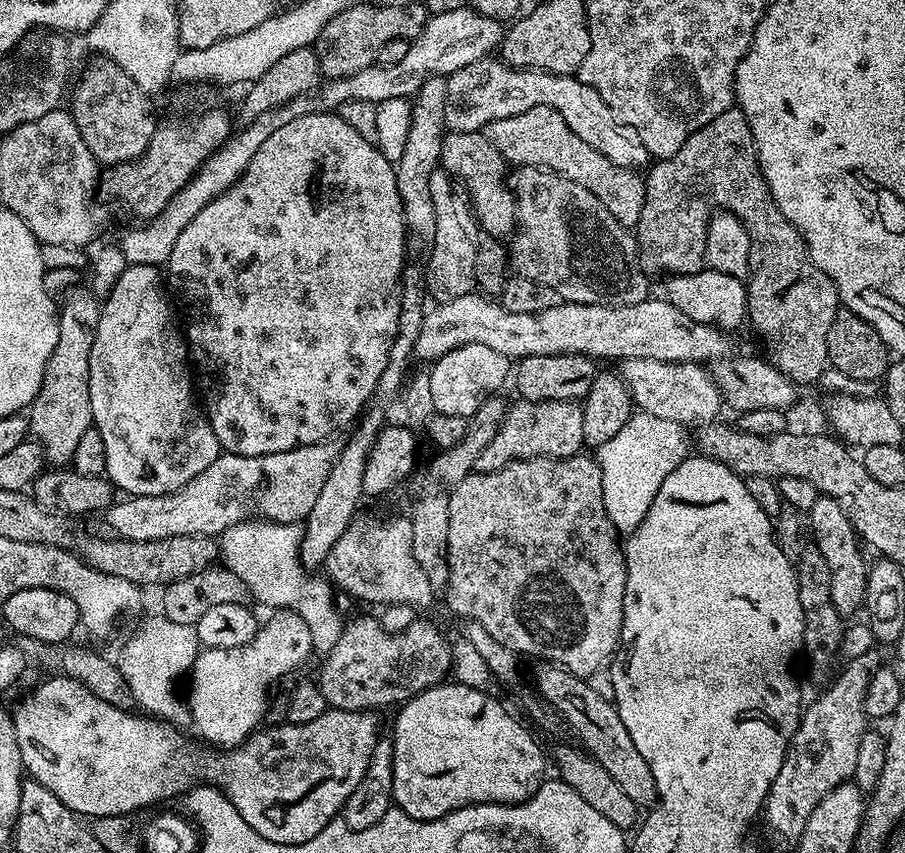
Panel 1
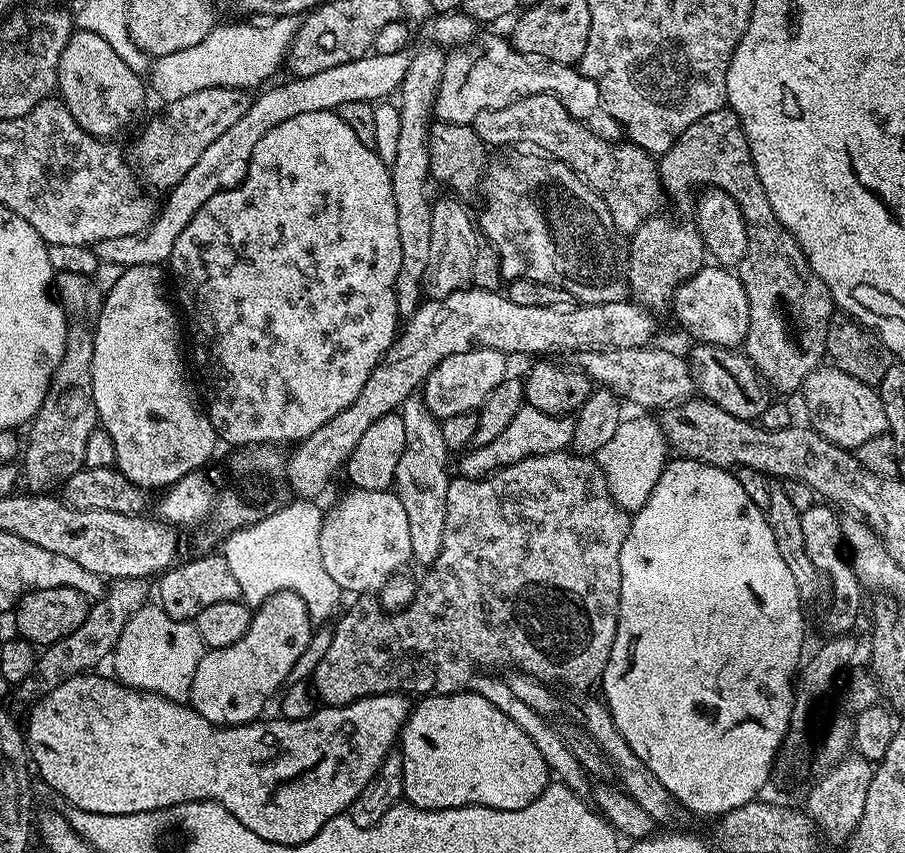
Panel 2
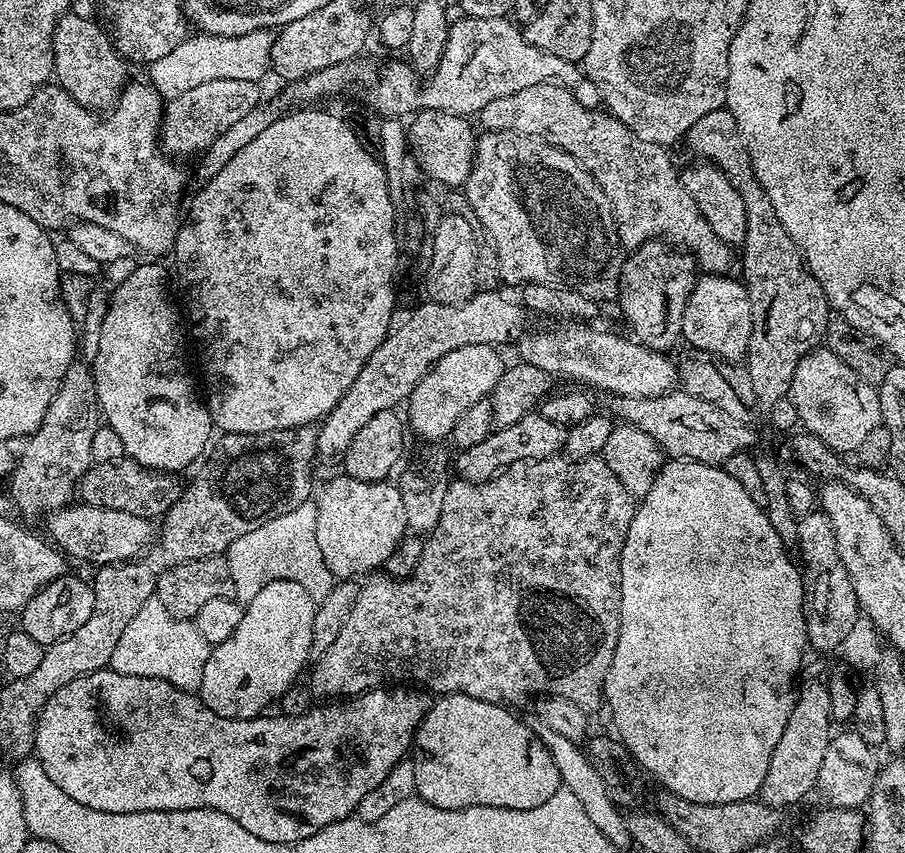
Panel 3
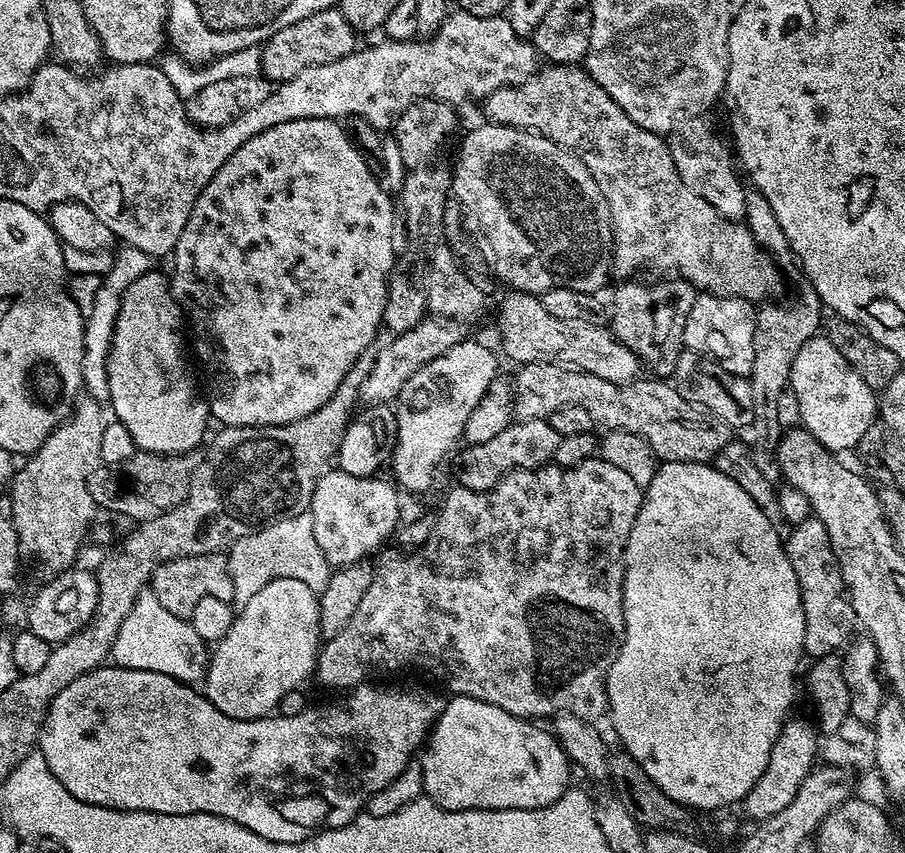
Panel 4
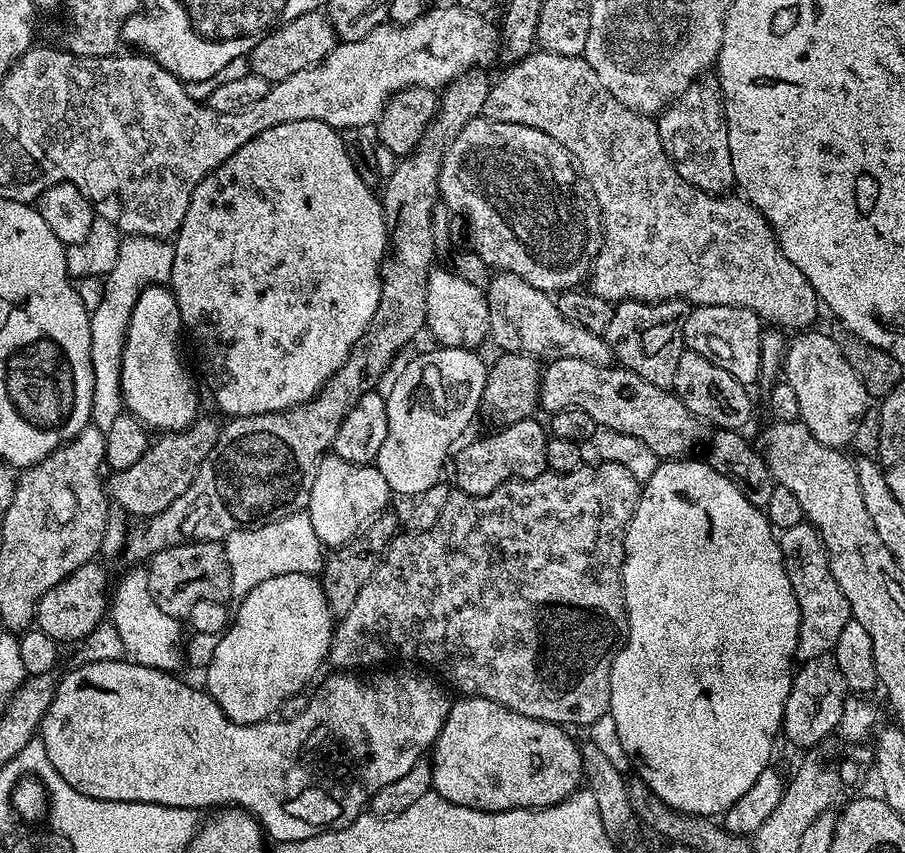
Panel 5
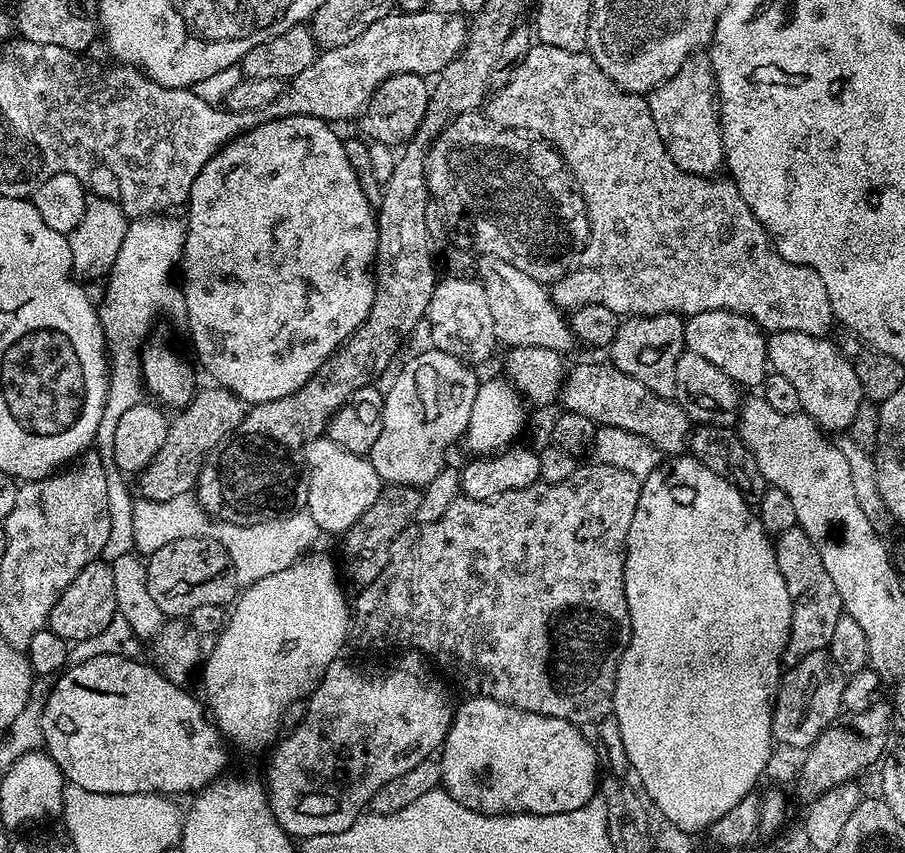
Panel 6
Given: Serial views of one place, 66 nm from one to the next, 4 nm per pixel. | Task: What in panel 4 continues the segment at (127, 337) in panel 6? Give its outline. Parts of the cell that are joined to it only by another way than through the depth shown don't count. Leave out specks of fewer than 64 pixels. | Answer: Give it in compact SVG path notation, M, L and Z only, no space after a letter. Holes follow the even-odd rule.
M131 246L121 247L121 252L115 253L110 270L99 281L100 289L92 300L92 309L87 309L84 321L84 353L82 354L82 374L87 395L101 402L108 399L108 351L112 345L114 326L120 309L122 294L126 294L126 286L134 282L134 278L142 278L142 274L153 271L153 257L142 250Z

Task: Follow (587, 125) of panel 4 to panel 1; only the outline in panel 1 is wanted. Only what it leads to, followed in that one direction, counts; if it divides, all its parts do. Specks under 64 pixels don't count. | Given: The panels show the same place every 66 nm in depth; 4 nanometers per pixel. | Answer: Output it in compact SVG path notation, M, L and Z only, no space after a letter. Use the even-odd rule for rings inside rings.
M534 106L534 110L514 114L514 118L498 118L490 122L483 134L509 165L547 168L549 172L570 178L570 182L578 182L578 186L590 190L590 194L614 214L618 223L634 226L639 222L644 205L644 176L639 171L614 166L614 162L598 154L594 146L586 146L586 142L566 126L558 110L550 106Z

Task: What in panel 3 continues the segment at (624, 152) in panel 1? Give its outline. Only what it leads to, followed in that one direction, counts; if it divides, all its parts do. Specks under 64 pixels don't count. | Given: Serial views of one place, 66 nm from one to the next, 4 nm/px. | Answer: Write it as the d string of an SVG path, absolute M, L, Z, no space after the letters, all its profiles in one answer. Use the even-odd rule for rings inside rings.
M464 16L457 24L455 21L448 29L446 50L424 85L420 85L421 77L411 63L403 63L390 65L388 73L371 85L370 104L381 117L404 118L419 108L471 117L480 113L489 102L494 102L494 98L506 98L510 94L518 94L518 90L526 90L526 86L539 84L561 84L569 88L578 102L587 108L599 109L602 104L598 86L584 75L579 63L558 58L558 54L546 54L546 50L538 50L538 46L529 42L511 19L503 16Z

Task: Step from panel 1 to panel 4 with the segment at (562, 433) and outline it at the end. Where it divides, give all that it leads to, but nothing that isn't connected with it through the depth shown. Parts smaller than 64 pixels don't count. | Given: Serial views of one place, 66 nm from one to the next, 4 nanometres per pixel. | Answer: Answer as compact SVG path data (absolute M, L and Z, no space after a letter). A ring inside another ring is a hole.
M516 420L502 430L502 434L486 442L469 444L459 449L460 457L456 460L455 483L462 488L485 492L495 486L506 473L517 468L542 468L554 461L554 450L558 450L560 441L558 430L550 426L547 420Z

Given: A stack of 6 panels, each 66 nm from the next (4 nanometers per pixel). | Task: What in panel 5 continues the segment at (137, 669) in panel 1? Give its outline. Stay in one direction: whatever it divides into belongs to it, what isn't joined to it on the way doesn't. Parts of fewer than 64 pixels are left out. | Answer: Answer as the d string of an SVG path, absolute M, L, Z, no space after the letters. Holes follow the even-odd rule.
M147 569L128 571L115 583L110 598L110 620L122 638L127 657L133 663L164 671L175 671L182 660L182 632L179 619L163 614L150 594Z

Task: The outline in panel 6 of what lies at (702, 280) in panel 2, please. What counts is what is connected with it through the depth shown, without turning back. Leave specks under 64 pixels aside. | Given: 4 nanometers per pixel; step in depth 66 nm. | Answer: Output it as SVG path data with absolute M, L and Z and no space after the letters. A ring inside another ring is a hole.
M706 310L702 314L687 317L684 322L684 346L687 351L706 358L713 366L718 366L741 389L756 390L768 376L768 342L764 329L749 316L730 310Z

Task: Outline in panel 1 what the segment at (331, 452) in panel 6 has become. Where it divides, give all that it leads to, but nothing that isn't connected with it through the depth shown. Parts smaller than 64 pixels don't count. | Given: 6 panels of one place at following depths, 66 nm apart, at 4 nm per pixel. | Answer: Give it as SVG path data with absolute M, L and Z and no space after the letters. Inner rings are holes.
M356 518L342 534L328 554L326 561L327 579L337 589L340 588L348 596L356 600L365 600L368 604L383 606L389 604L408 604L413 610L428 608L432 604L434 590L418 562L414 562L414 554L410 546L411 519L388 520L385 524L371 524L368 520Z

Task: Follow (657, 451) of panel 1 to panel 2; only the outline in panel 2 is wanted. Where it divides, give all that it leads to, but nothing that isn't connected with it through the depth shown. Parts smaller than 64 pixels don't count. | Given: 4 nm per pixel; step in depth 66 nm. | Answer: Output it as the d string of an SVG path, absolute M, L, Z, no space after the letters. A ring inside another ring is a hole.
M638 414L633 420L621 419L618 430L610 437L610 442L602 446L594 459L600 465L606 478L606 486L612 495L612 501L629 514L635 514L650 498L650 490L658 482L662 470L668 465L670 449L664 431L660 429L659 419L648 414Z

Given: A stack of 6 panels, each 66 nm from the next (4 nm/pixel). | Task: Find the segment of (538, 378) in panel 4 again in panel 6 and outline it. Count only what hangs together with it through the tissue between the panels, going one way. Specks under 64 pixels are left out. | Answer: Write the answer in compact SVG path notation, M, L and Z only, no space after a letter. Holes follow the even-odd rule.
M612 363L580 364L577 368L569 367L564 377L562 389L563 407L570 412L586 414L597 426L614 426L618 430L630 430L632 434L642 434L662 454L680 454L685 451L690 435L690 421L688 415L680 409L675 400L658 398L638 378L630 378L630 374L622 374Z

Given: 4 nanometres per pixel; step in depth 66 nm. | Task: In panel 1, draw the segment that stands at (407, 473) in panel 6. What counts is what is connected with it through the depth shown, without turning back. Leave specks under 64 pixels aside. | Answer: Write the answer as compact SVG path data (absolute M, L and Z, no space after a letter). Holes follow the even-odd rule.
M458 346L431 365L429 376L435 411L442 416L467 418L474 414L474 410L478 410L478 406L482 406L484 400L497 395L507 380L509 383L510 360L498 354L498 350L490 350L490 346Z

